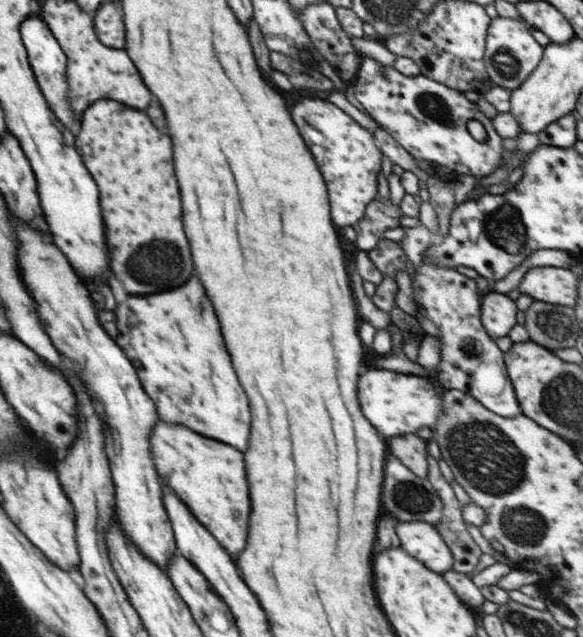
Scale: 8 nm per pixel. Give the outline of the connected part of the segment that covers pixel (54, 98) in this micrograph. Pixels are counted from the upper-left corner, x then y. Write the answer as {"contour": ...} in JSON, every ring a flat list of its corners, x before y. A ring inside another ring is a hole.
{"contour":[[27,19,22,23,23,43,26,43,27,52,30,52,30,66,34,70,34,76,37,77,38,84,41,85,43,95,46,96,50,109,58,117,59,121,65,127,73,127,73,111,69,107,70,97,69,89,67,89,67,79,65,77,65,65,67,65,67,57,61,51,59,42,55,41,55,37,51,35,52,31,47,29,47,25,39,19]]}

